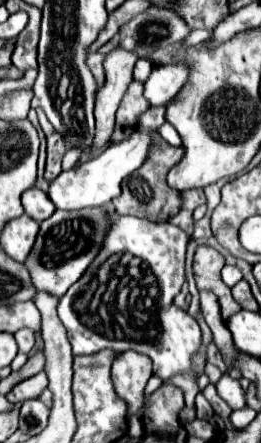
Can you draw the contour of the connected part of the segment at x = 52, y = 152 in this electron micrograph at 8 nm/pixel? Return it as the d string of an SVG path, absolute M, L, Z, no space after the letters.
M39 108L37 110L37 116L39 116L39 124L47 136L47 168L45 168L45 180L53 180L55 176L59 176L61 172L61 160L63 160L63 154L67 150L67 144L65 144L65 138L49 124L45 112Z

